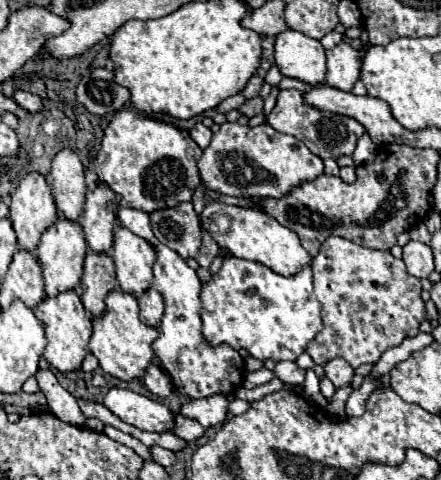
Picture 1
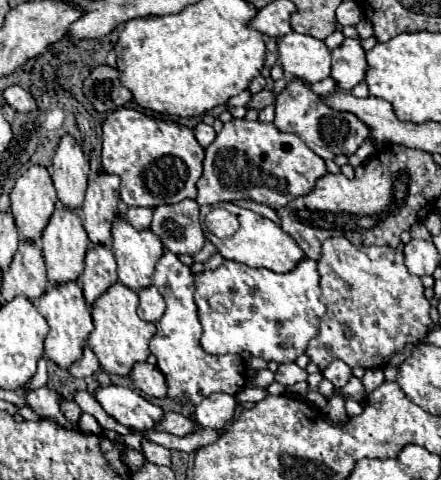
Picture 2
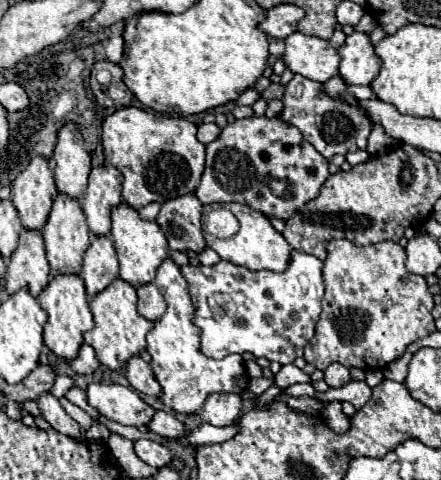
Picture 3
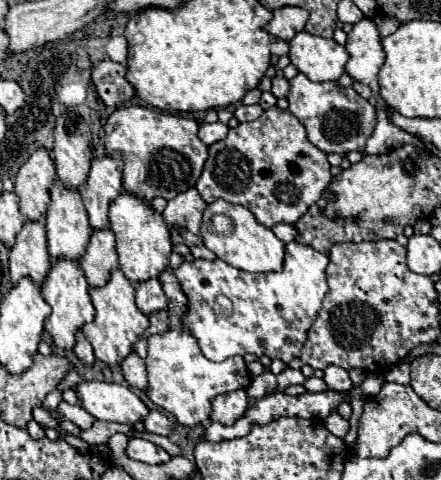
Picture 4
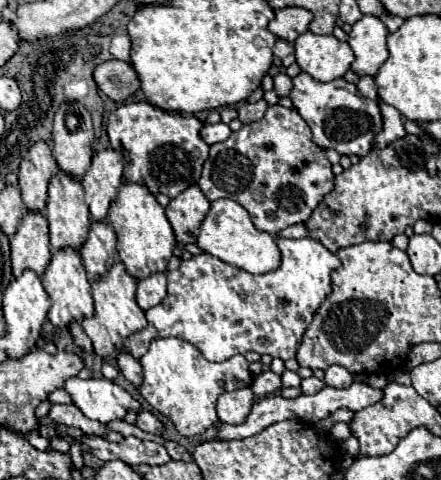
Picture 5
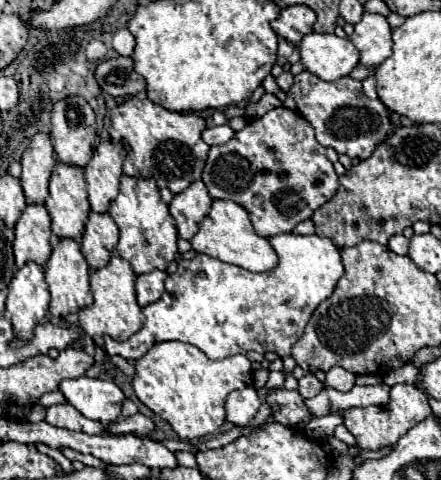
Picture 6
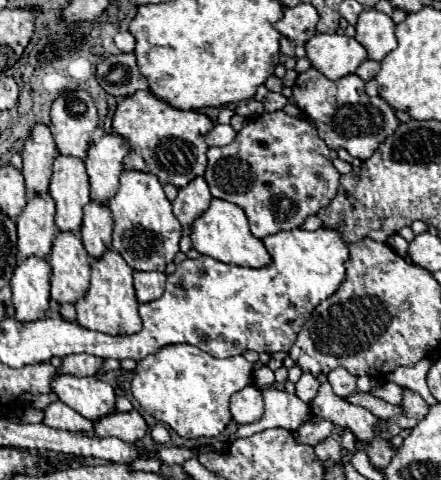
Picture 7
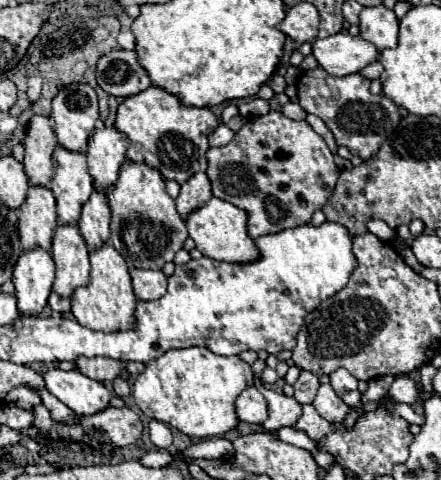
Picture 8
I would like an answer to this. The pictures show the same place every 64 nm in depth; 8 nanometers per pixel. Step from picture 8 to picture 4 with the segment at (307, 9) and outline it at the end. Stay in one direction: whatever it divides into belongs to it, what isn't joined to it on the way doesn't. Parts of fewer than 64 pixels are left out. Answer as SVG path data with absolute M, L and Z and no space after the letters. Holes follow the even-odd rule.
M284 6L278 10L272 10L274 18L264 26L274 38L280 40L292 40L298 32L304 30L306 22L308 22L308 12L304 8L296 8L296 6Z

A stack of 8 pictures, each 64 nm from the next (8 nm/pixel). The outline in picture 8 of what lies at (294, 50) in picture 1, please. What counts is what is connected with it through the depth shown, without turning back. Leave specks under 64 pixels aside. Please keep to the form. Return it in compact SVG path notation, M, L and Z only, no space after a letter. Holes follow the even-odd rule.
M338 32L328 38L314 40L312 54L318 64L332 76L356 74L368 64L376 62L378 48L364 40L362 36L350 36L348 32Z

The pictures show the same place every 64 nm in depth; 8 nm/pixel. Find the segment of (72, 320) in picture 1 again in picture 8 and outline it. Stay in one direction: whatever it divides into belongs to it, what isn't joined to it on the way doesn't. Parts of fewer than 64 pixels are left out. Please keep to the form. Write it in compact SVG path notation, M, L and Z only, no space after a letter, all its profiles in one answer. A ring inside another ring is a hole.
M58 224L52 240L52 256L56 262L54 292L70 298L72 290L88 284L90 276L88 246L76 226Z

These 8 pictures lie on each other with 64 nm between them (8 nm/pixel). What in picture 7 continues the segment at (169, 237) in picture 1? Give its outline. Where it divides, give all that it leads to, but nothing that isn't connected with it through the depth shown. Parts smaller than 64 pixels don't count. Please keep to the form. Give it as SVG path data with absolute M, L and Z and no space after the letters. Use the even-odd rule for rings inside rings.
M202 176L194 178L186 188L178 190L178 196L172 202L172 206L174 206L176 218L184 226L184 234L190 234L192 220L196 216L200 216L200 212L204 212L204 208L208 208L210 200L212 200L212 194L210 194L208 184Z

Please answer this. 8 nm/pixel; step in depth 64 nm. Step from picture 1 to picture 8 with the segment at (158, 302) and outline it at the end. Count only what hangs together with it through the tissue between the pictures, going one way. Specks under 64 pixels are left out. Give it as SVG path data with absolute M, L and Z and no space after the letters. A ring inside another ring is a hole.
M130 268L130 278L138 300L156 300L166 292L166 276L162 270Z

